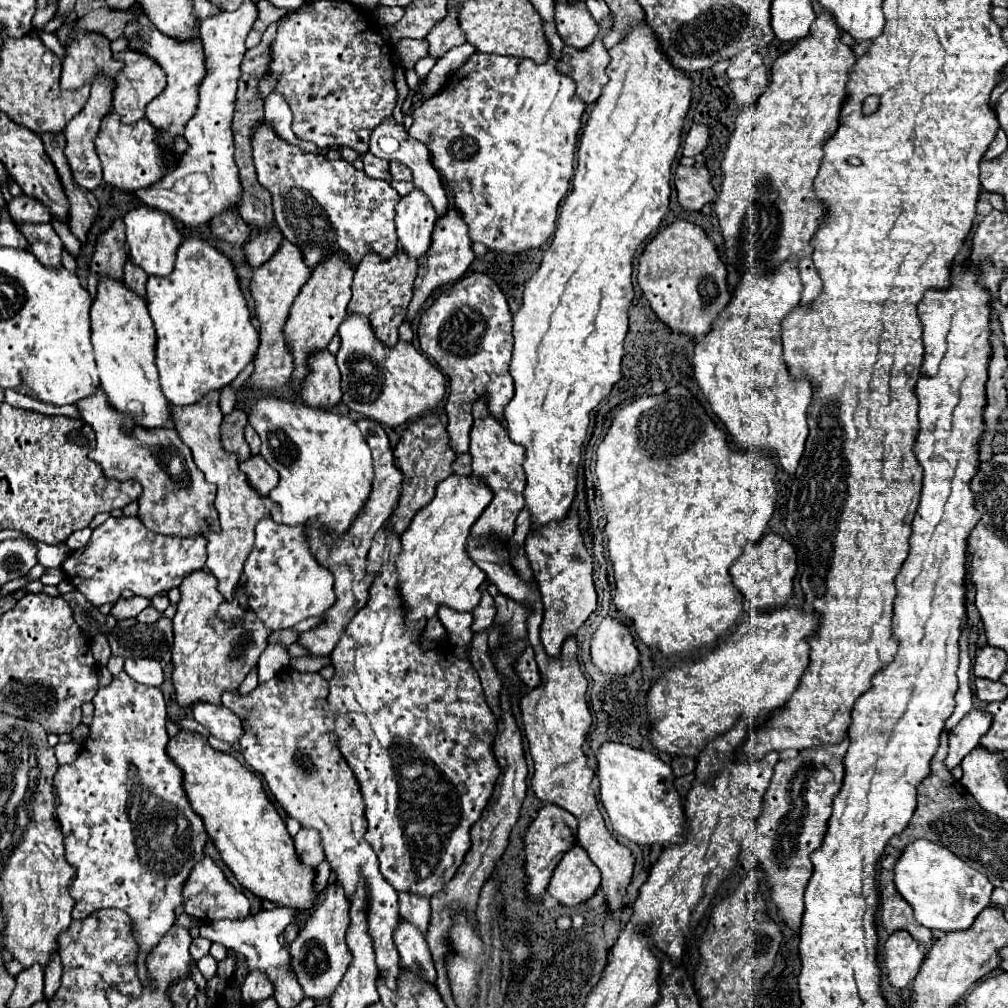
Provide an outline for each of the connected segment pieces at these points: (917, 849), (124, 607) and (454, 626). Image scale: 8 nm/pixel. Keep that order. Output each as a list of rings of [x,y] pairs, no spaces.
[[[929,840],[911,842],[895,862],[893,874],[895,888],[913,908],[915,920],[931,930],[967,930],[979,916],[979,912],[989,906],[989,896],[993,892],[993,886],[987,876],[967,866],[947,848]]]
[[[133,596],[133,598],[129,598],[129,600],[123,600],[123,598],[121,598],[121,600],[113,606],[111,614],[113,614],[117,620],[135,618],[135,616],[139,616],[139,612],[145,610],[149,604],[151,604],[151,600],[139,598],[139,596]]]
[[[447,606],[439,608],[439,620],[451,634],[451,644],[455,646],[455,652],[459,658],[467,660],[467,644],[473,636],[471,624],[473,624],[473,614],[459,614],[457,610],[447,610]]]

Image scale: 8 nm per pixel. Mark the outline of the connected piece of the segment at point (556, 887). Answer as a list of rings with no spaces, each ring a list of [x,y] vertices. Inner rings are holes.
[[[573,846],[553,870],[547,892],[563,906],[577,906],[589,900],[601,882],[599,868],[581,846]]]

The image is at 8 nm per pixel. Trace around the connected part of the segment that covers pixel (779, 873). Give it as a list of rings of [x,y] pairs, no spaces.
[[[847,738],[843,742],[833,744],[833,746],[811,746],[807,750],[799,750],[799,756],[793,760],[779,760],[775,766],[775,774],[771,778],[771,784],[765,792],[765,810],[761,818],[757,820],[757,828],[749,832],[743,840],[747,848],[753,850],[753,854],[759,858],[765,876],[769,880],[769,890],[771,898],[779,908],[779,914],[783,916],[785,924],[793,930],[801,926],[801,914],[803,914],[803,894],[809,884],[809,878],[813,874],[813,864],[809,856],[821,846],[825,832],[827,832],[827,822],[833,814],[833,798],[843,786],[843,756],[847,752]]]

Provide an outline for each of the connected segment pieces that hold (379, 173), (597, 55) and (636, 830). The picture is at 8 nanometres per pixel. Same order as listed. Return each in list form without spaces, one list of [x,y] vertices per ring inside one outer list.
[[[371,152],[363,154],[363,164],[365,164],[365,172],[371,176],[371,178],[379,178],[379,180],[391,180],[391,174],[389,174],[389,162],[383,160],[383,158],[377,158],[373,156]]]
[[[607,14],[601,24],[599,24],[599,38],[587,50],[575,50],[573,46],[563,46],[561,58],[557,62],[557,70],[565,76],[569,76],[575,86],[577,94],[585,104],[593,104],[599,96],[603,86],[609,82],[607,78],[607,64],[609,64],[609,54],[601,42],[603,34],[611,32],[613,26],[613,14]]]
[[[603,742],[595,756],[595,778],[599,780],[601,802],[605,806],[613,830],[619,836],[647,846],[667,846],[685,840],[687,828],[683,816],[683,800],[677,788],[673,786],[675,776],[669,764],[665,764],[651,752],[619,742]]]

